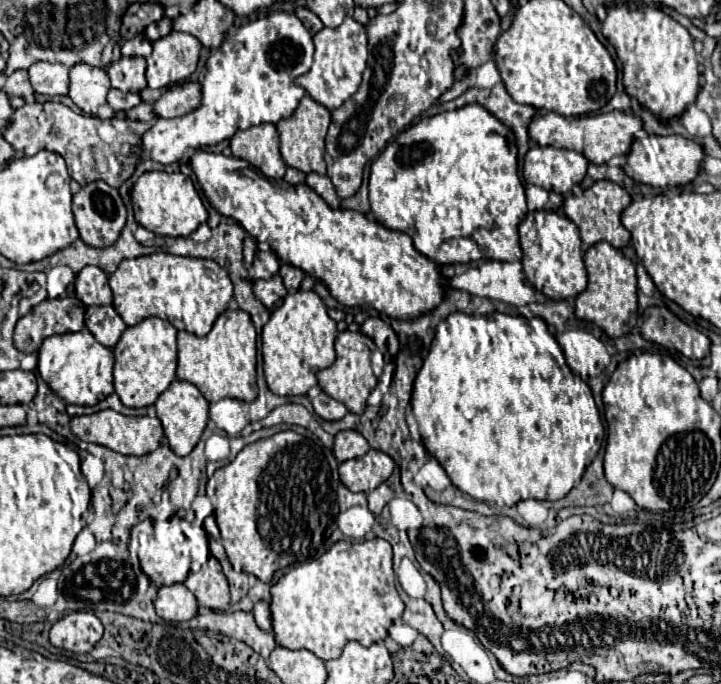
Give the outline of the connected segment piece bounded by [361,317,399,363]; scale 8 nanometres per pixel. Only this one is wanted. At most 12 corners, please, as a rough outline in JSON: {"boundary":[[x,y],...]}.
{"boundary":[[369,317],[361,333],[373,339],[389,363],[399,341],[379,317]]}

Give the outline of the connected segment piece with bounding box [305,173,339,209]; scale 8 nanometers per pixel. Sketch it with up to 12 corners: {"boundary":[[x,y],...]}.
{"boundary":[[309,173],[305,181],[331,209],[339,209],[339,197],[327,175]]}

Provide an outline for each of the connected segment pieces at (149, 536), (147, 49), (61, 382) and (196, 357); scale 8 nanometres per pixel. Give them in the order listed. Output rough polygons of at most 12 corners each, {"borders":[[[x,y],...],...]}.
{"borders":[[[197,495],[192,522],[148,518],[141,570],[157,587],[185,585],[223,545],[210,499]],[[137,35],[121,45],[125,57],[149,57],[151,41]],[[83,329],[47,337],[37,371],[65,403],[113,393],[113,353]],[[223,311],[177,333],[177,379],[203,397],[253,401],[255,327]]]}

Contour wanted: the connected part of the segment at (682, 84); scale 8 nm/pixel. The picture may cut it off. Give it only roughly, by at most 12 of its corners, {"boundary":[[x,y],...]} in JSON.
{"boundary":[[657,7],[607,11],[629,97],[661,123],[699,93],[689,31]]}

